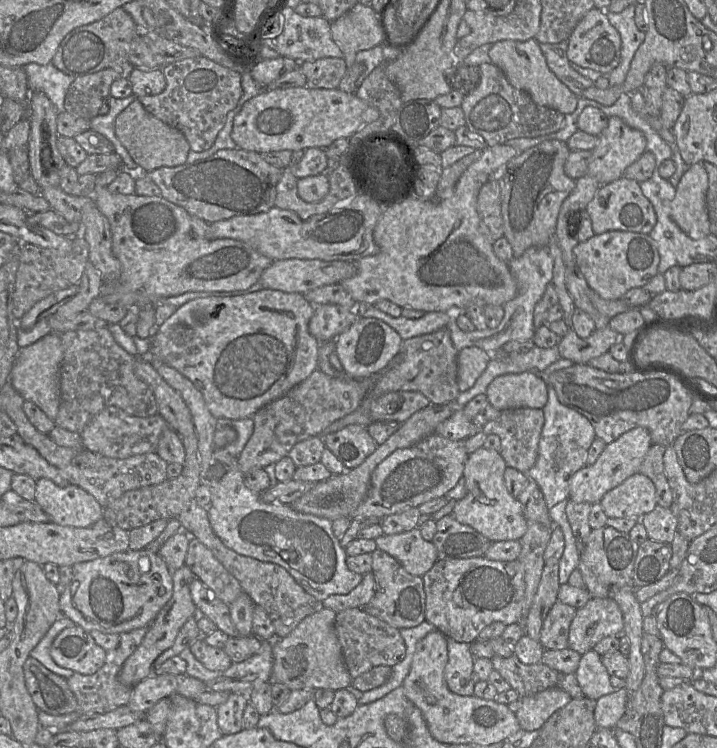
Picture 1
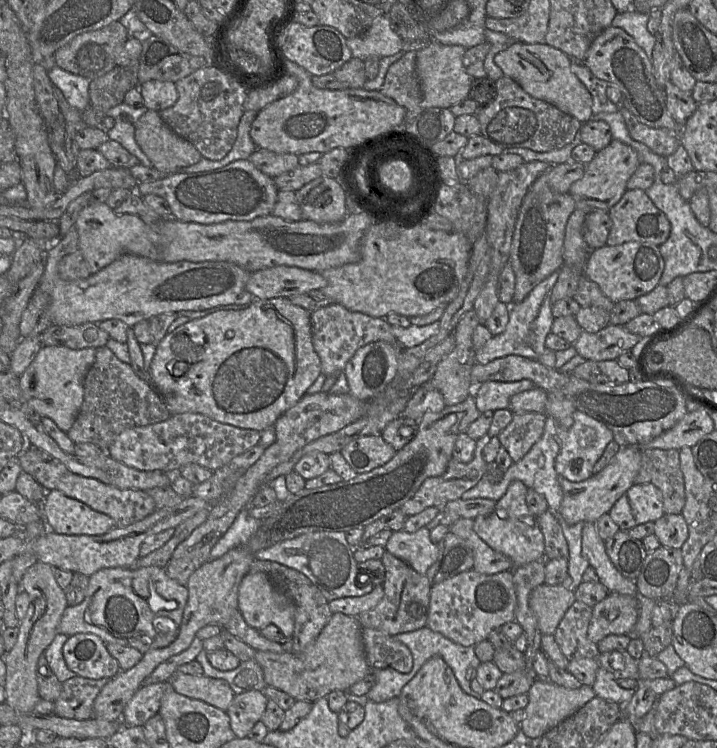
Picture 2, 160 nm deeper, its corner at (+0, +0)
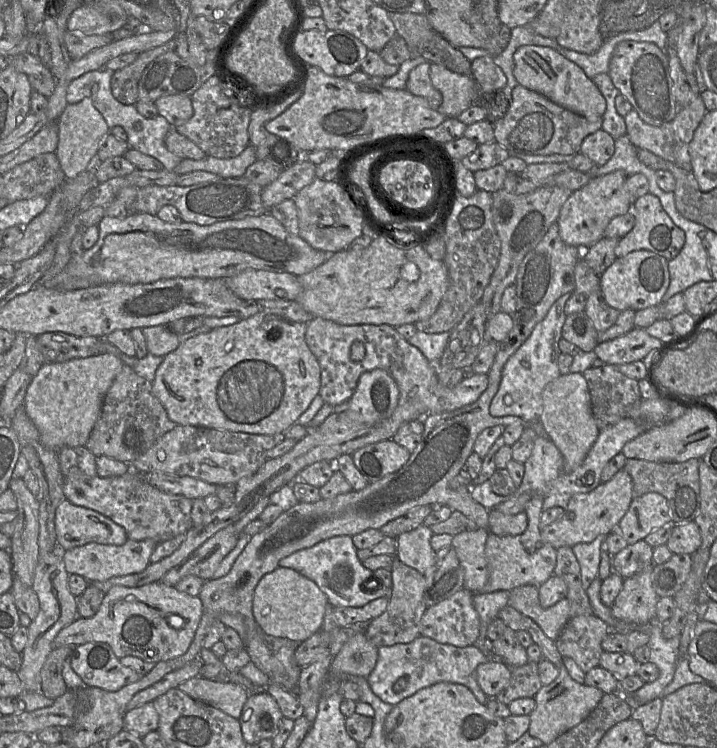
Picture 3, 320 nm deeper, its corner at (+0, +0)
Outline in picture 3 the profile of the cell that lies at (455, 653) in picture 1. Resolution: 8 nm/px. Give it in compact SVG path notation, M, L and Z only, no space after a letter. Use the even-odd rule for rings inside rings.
M419 635L410 643L379 647L376 665L367 679L374 694L392 706L438 682L464 685L480 704L486 705L488 696L482 691L476 680L476 668L487 661L489 661L488 657L475 645L456 647L450 644L441 644L431 638ZM404 676L407 676L408 681L405 689L395 692L393 689L395 682Z

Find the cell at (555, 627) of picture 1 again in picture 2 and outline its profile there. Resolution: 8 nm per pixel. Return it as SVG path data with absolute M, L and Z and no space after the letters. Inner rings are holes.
M576 600L560 621L554 639L569 661L600 655L598 645L587 636L591 617L592 607Z

